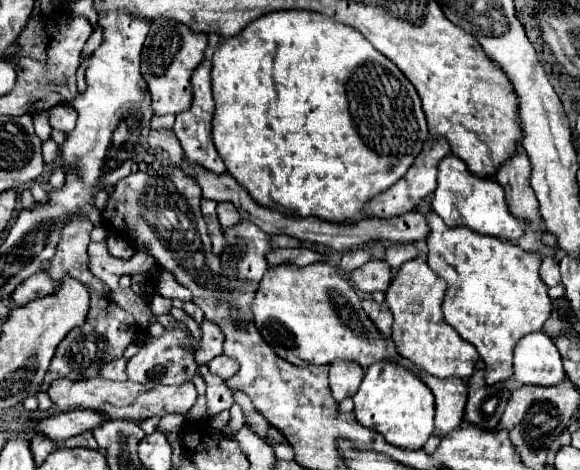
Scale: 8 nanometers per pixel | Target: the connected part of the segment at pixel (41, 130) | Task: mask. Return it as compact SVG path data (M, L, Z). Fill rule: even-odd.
M48 110L38 112L38 114L34 116L34 126L36 126L36 134L42 138L42 142L50 138L50 130L52 130L52 128L50 128L50 120L48 120Z

